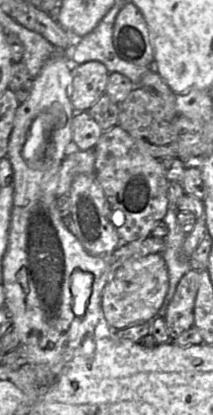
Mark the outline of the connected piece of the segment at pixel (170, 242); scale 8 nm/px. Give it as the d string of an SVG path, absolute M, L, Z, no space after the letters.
M168 208L163 219L168 227L168 234L165 237L165 249L161 255L166 263L169 278L167 294L157 313L157 315L163 319L179 281L190 269L192 269L189 264L189 258L186 258L183 253L185 232L177 221L176 214L178 211L179 210L177 209Z

